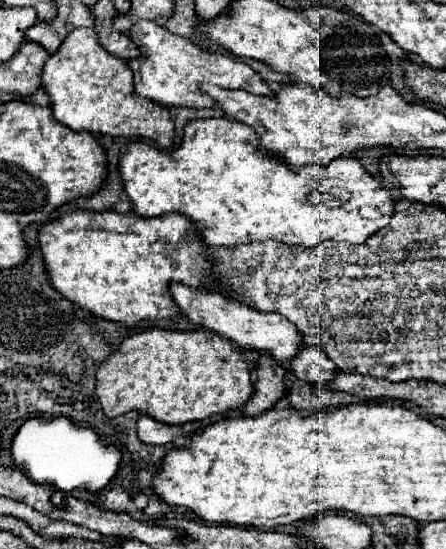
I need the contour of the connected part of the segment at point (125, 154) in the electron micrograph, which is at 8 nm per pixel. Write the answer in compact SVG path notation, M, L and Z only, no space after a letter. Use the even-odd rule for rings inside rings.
M194 119L186 125L184 129L184 141L180 145L180 149L174 149L174 151L160 151L152 145L146 145L146 143L128 143L122 147L120 151L120 173L122 173L122 181L124 181L124 189L130 197L130 201L134 203L134 213L140 215L140 217L160 217L164 213L182 213L182 215L188 215L194 223L194 227L202 233L202 239L204 243L208 245L226 245L226 247L234 247L234 245L242 245L242 243L252 243L252 241L266 241L266 239L278 239L282 243L288 243L288 245L306 245L306 247L316 247L318 243L322 241L346 241L346 243L364 243L364 239L368 239L370 235L374 235L376 231L380 231L382 227L388 225L390 221L390 215L394 213L394 205L398 199L392 197L390 189L386 189L378 179L374 179L366 169L364 165L360 163L360 159L356 157L340 157L340 159L334 159L328 167L322 167L322 165L306 165L306 167L300 167L300 169L292 169L290 165L286 165L284 161L280 161L278 157L270 155L270 153L262 153L260 151L260 139L254 135L256 131L240 121L230 121L230 119ZM332 187L340 187L340 189L346 189L350 193L350 199L346 203L342 203L340 207L326 207L326 205L316 205L312 203L308 197L310 193L314 191L320 191L320 193L326 193L328 189Z

